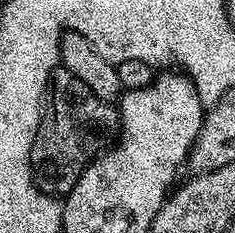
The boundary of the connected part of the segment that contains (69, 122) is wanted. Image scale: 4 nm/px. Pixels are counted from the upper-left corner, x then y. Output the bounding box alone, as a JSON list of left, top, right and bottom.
[29,68,119,196]

